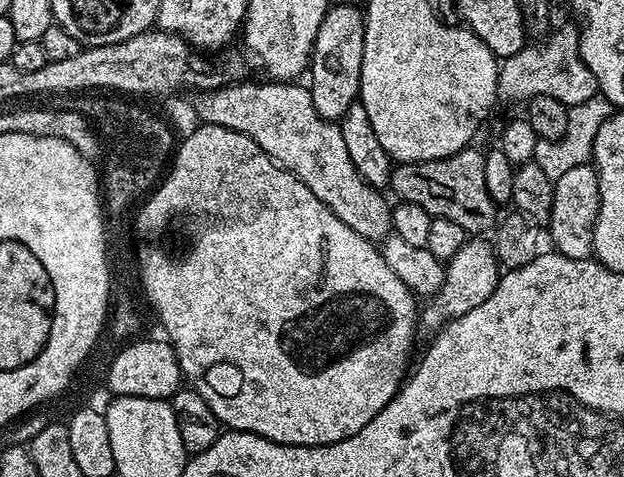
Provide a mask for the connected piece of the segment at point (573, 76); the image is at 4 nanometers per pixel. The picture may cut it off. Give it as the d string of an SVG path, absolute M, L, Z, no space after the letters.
M571 25L561 28L558 26L540 44L526 44L513 57L502 60L496 98L500 102L523 103L537 95L547 96L561 101L566 107L596 98L599 86L593 71L580 57L579 32L576 26L575 28Z

